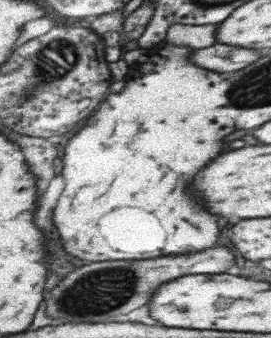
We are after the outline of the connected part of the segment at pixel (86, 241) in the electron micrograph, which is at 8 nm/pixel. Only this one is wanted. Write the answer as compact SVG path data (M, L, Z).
M163 46L165 52L157 52L157 50L149 50L147 52L147 60L143 64L143 84L141 84L141 78L131 78L125 82L125 88L123 92L119 94L111 94L107 96L95 116L87 118L85 120L85 126L75 134L75 136L69 136L63 140L63 146L65 146L65 156L63 156L63 170L61 170L61 176L63 176L63 190L61 190L61 198L57 198L57 204L55 204L55 210L53 210L53 228L57 230L59 234L59 240L61 240L61 248L65 254L73 256L73 258L79 258L77 264L91 264L91 262L119 262L119 260L147 260L147 258L159 258L159 256L165 256L165 254L181 254L181 252L191 252L191 250L203 250L207 246L213 246L215 240L217 240L217 220L213 214L209 214L207 210L203 210L201 206L197 206L191 196L185 192L185 184L189 182L191 176L195 176L195 172L205 164L209 162L211 158L217 156L217 150L221 150L223 142L221 138L225 134L231 134L233 132L233 124L231 120L225 120L225 118L219 118L215 116L215 110L207 106L207 100L213 100L211 96L215 96L217 88L215 84L221 84L221 80L225 80L229 74L217 74L217 72L211 72L211 70L201 70L197 66L193 66L191 62L185 60L187 56L187 50L185 48L175 48L175 46Z

